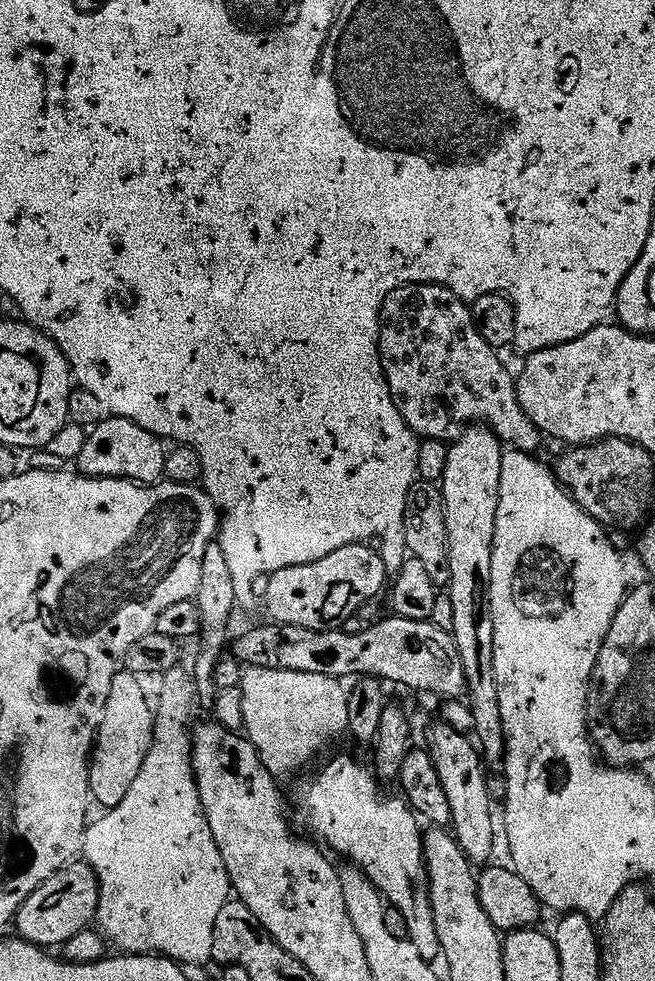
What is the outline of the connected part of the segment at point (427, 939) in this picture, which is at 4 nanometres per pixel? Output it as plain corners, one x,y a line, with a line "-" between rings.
348,756
330,761
313,778
300,800
304,820
312,827
311,835
317,841
325,840
338,855
352,863
349,865
363,872
379,888
385,901
406,918
408,939
418,946
418,954
422,954
424,960
435,961
441,951
432,900
428,896
421,821
403,799
380,800
381,785
369,769
368,772

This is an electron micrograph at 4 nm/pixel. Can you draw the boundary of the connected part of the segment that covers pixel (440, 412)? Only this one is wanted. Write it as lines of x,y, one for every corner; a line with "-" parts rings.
407,284
405,288
395,288
382,306
380,311
380,361
384,367
384,382
392,395
392,404
398,406
398,414
402,414
402,418
417,437
424,440
455,442
469,426
487,426
500,437
501,445
518,452
539,453
542,433
534,426
534,422
530,422
530,418
524,413
518,402
513,373
508,373
504,369
503,362
496,356
499,356
497,349
491,348
486,342
486,338
482,338
482,334
478,334
471,307
465,301
458,299
449,288
443,288
440,284

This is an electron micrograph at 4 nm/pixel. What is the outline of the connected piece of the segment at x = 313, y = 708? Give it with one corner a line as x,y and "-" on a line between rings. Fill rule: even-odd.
245,667
240,682
240,716
244,719
245,728
243,731
247,740
256,747
260,761
277,778
283,777
283,772
296,772
299,768
306,767
327,744
349,735
349,689
343,688
345,685
339,679
321,674
295,673
293,670

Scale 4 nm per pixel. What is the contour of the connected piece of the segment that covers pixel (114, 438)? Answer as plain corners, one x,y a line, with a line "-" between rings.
108,416
89,433
82,454
76,461
76,468
84,476
96,479
125,479
147,486
157,483
164,476
166,456
165,445
159,437
142,430
129,419

